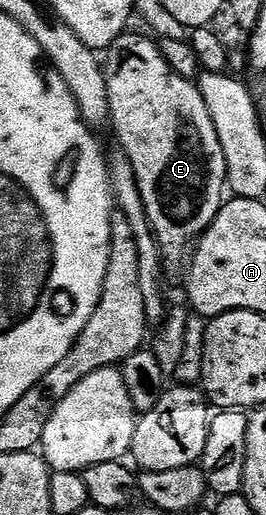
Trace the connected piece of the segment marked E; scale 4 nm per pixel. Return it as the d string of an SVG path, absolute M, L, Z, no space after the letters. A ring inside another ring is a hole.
M124 33L112 44L109 48L111 59L105 62L107 99L111 109L109 122L112 127L115 125L118 145L132 162L137 192L143 201L141 210L151 225L155 241L163 248L183 246L186 242L194 243L210 228L224 204L223 192L225 194L227 185L225 154L198 85L194 81L186 82L150 37L142 38L139 34L131 33Z

